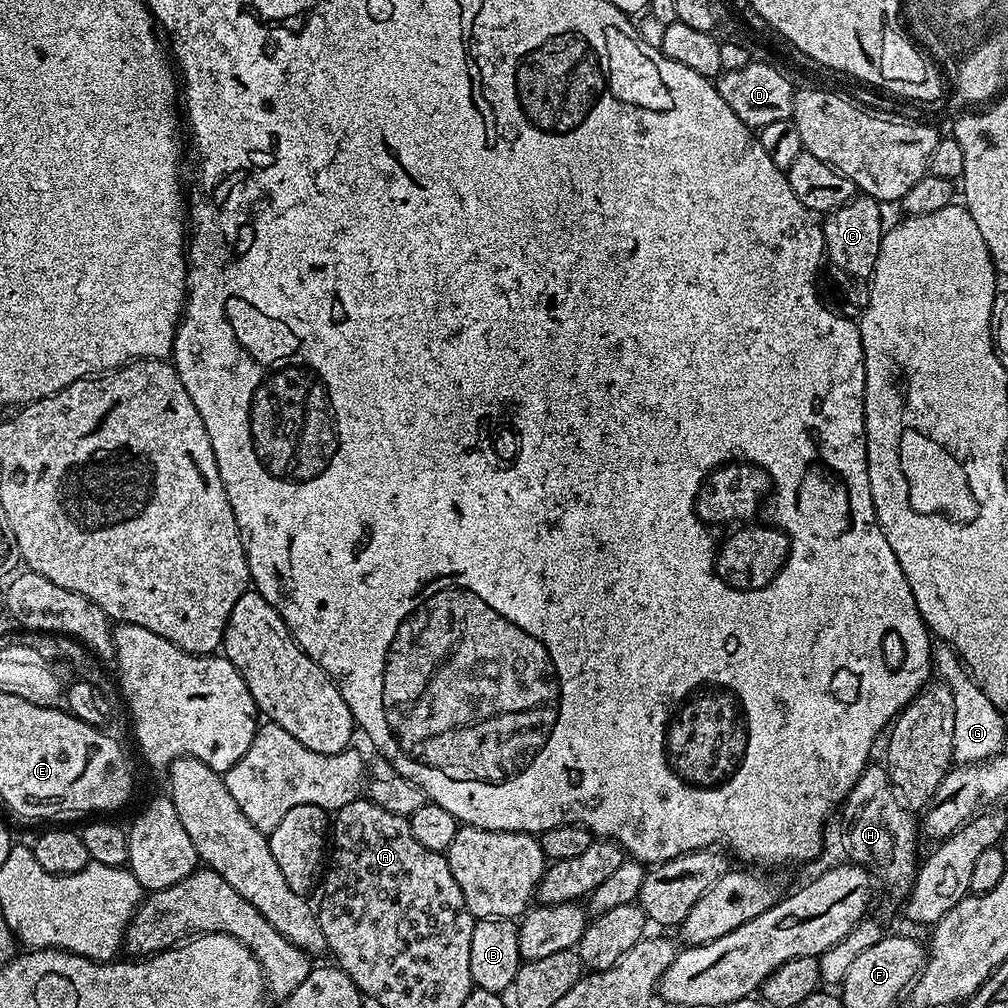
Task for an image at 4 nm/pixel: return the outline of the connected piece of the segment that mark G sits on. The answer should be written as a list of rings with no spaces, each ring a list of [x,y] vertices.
[[[935,639],[932,644],[932,661],[935,675],[950,687],[954,701],[954,750],[953,759],[959,765],[976,764],[990,760],[999,755],[1005,748],[1006,724],[1004,714],[986,698],[976,680],[969,675],[959,653],[952,644],[945,640]]]

